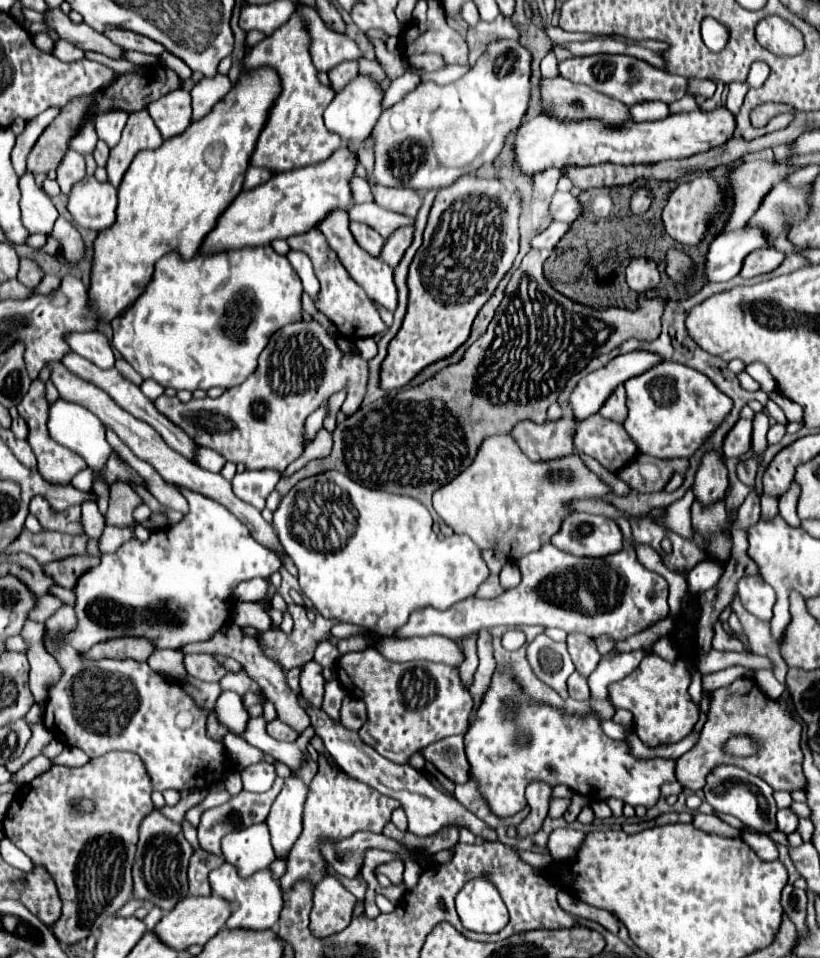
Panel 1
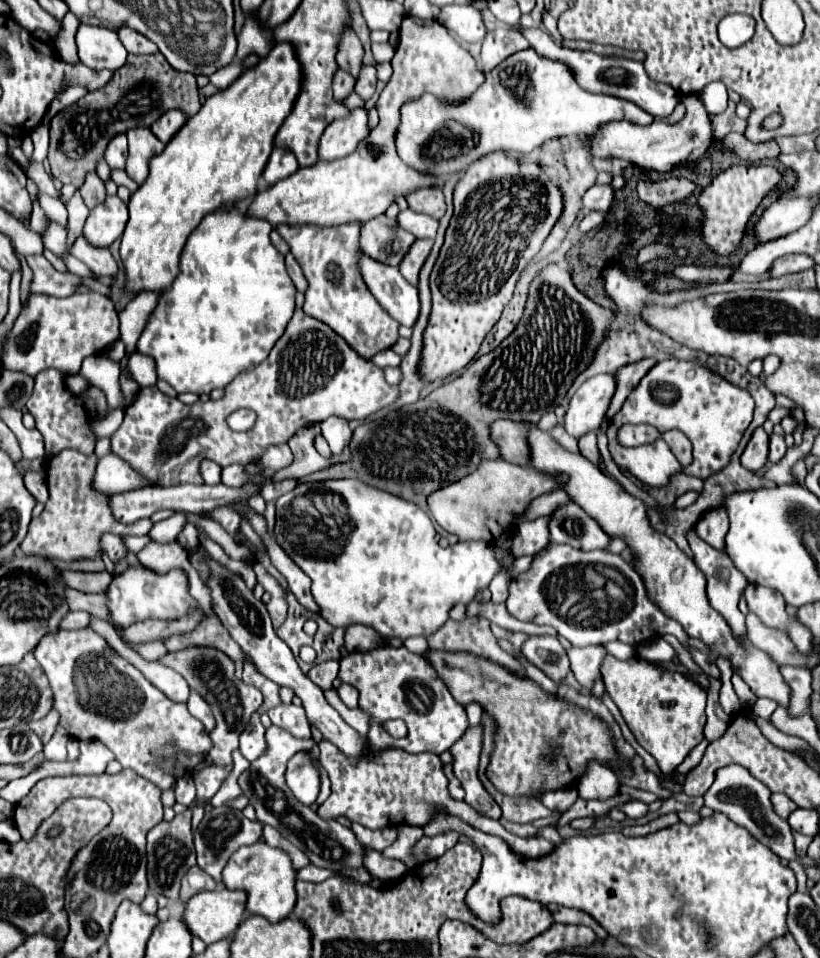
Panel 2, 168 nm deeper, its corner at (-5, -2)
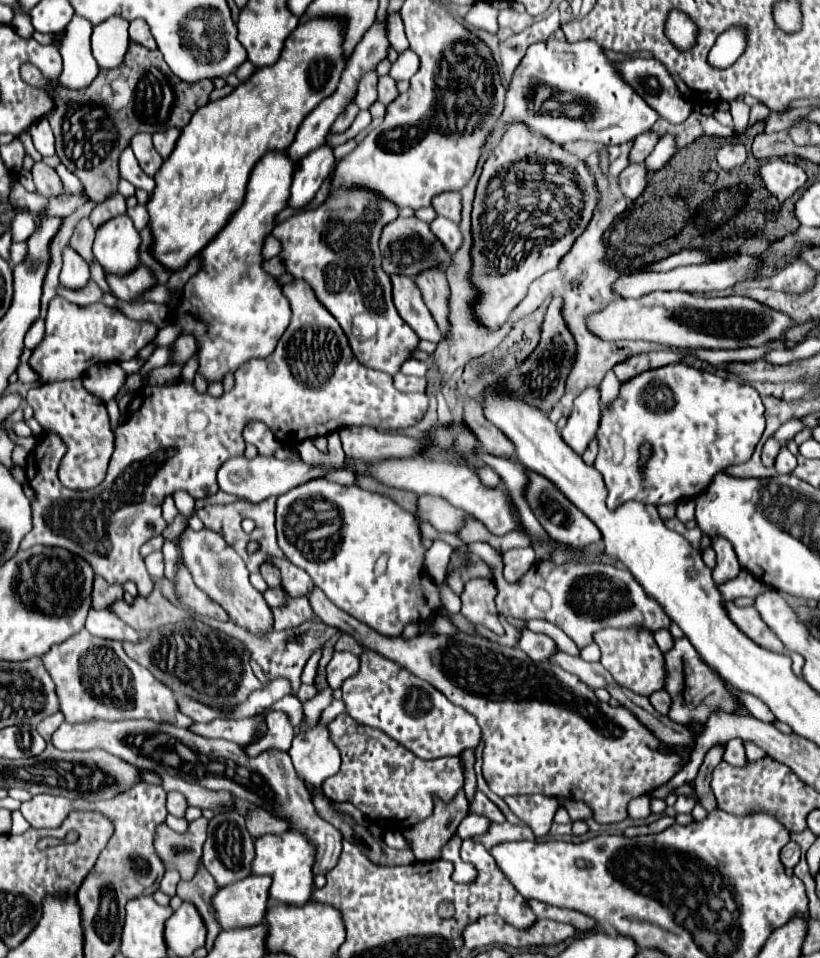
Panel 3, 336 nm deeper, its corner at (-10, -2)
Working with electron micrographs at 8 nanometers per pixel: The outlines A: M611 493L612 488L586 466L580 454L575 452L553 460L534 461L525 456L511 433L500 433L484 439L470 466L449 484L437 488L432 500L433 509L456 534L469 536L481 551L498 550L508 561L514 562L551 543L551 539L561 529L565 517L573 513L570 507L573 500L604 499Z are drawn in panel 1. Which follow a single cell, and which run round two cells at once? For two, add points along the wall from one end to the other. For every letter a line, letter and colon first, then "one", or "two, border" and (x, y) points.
A: one

